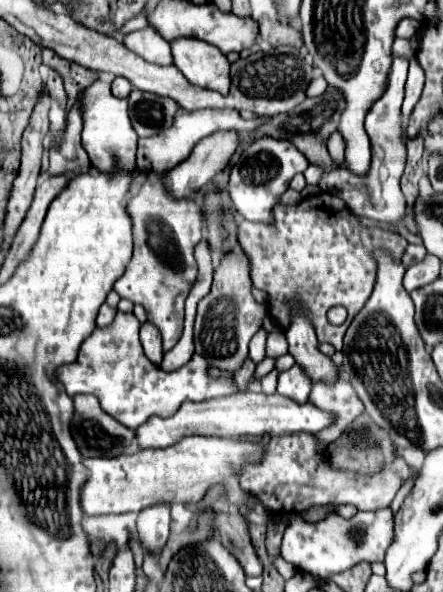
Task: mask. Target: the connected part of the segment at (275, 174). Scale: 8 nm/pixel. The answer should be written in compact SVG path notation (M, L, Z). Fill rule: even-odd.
M256 138L256 142L250 142L236 154L236 162L230 170L230 182L228 192L234 202L234 208L252 222L272 222L270 210L274 204L278 204L280 196L288 188L290 180L308 168L308 160L292 142L284 142L278 138Z

